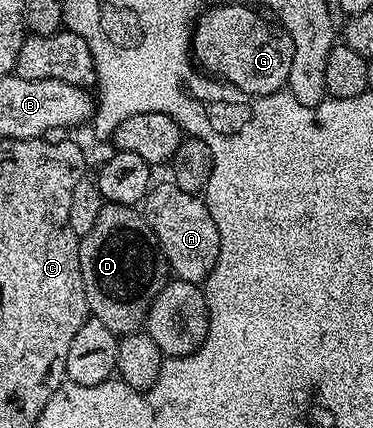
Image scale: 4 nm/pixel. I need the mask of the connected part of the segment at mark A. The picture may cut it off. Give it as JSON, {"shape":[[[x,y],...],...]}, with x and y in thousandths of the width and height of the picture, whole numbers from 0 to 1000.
{"shape":[[[464,425],[445,428],[418,428],[389,460],[394,519],[426,561],[426,577],[456,633],[477,652],[542,666],[582,612],[587,591],[582,528],[560,500],[552,474],[525,451],[485,444]]]}

